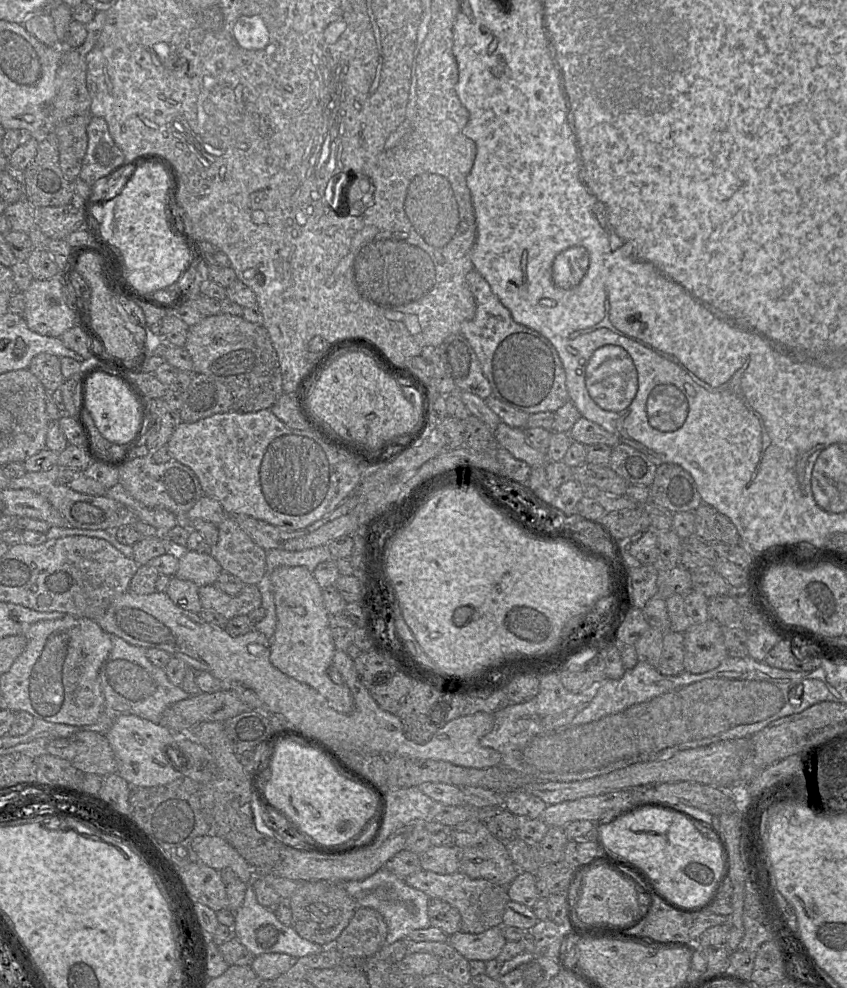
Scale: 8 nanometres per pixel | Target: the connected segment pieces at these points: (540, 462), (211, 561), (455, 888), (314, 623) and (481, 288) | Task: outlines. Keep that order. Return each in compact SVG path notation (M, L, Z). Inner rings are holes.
M501 422L495 429L494 436L498 448L507 450L513 457L530 467L544 467L548 461L546 453L541 453L528 444L521 428L514 428Z
M187 550L179 558L179 567L175 576L202 587L213 585L222 572L221 565L210 554Z
M420 870L405 877L404 881L410 887L424 892L430 898L440 899L454 907L461 917L461 931L467 933L479 934L492 927L502 926L504 909L510 901L507 887L486 879L471 878L459 871L443 875Z
M279 566L270 575L277 624L270 640L270 662L283 674L323 696L335 711L348 715L355 710L354 698L333 664L336 647L329 628L322 588L304 566Z
M473 269L467 274L466 280L475 299L476 312L473 319L461 324L460 333L473 348L482 366L483 373L490 383L492 396L527 414L554 413L569 400L565 371L556 349L540 333L516 323L510 311L503 306L479 272Z

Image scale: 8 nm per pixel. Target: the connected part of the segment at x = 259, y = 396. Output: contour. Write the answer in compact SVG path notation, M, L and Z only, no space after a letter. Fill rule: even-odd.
M221 312L204 316L199 323L188 328L184 348L191 356L193 373L213 377L228 388L233 400L233 411L230 412L249 413L270 409L283 394L278 356L263 325L251 323L241 316Z

